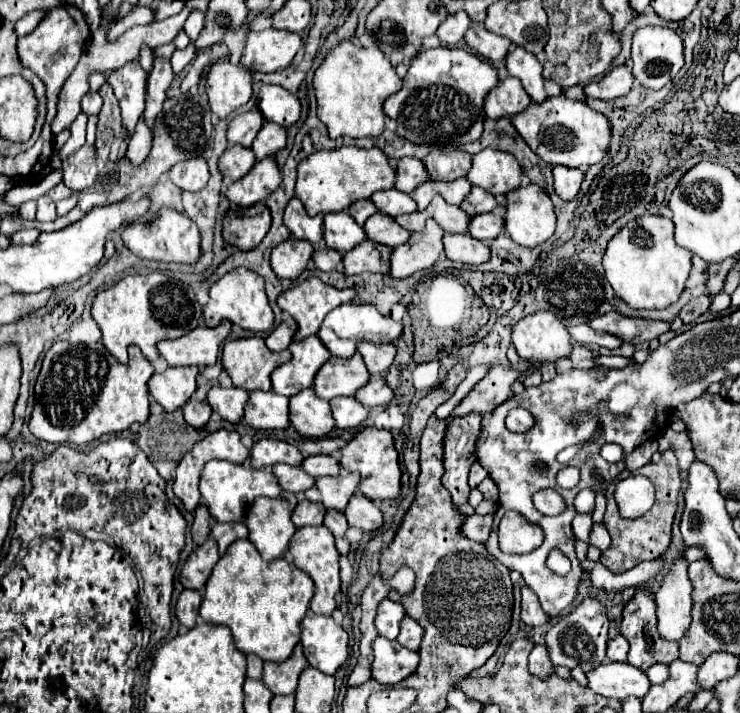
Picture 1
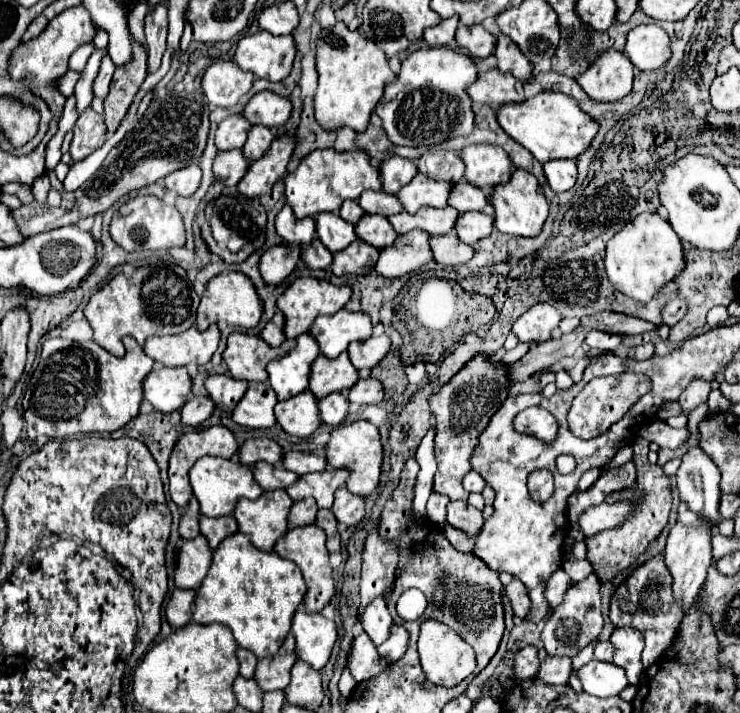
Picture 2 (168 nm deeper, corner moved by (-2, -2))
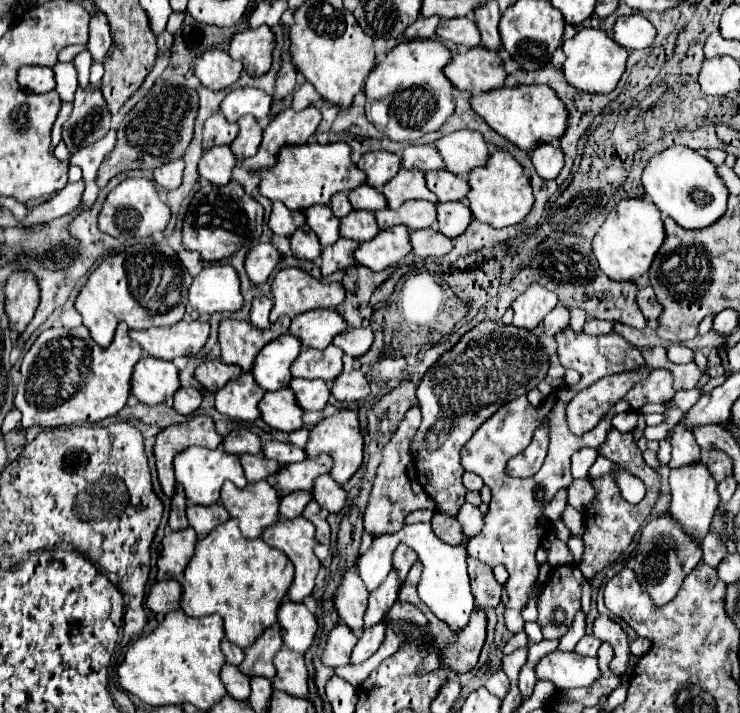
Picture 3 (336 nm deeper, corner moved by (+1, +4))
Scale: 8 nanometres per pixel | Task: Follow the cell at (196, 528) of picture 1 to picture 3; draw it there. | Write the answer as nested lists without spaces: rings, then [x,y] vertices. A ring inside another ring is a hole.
[[[177,484],[175,486],[175,494],[171,500],[171,512],[169,512],[169,528],[171,530],[183,530],[187,528],[187,518],[185,518],[185,496],[183,496],[183,488]]]

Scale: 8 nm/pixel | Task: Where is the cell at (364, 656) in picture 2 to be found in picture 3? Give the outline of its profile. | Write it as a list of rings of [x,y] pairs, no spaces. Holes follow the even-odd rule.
[[[335,624],[327,634],[327,644],[321,654],[321,662],[331,668],[349,664],[349,656],[355,648],[355,642],[357,638],[351,632],[351,628],[347,628],[345,624]]]

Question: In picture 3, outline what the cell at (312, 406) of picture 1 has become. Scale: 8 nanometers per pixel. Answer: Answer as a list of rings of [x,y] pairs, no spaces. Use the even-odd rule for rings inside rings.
[[[291,388],[265,392],[265,396],[259,402],[259,412],[265,424],[269,424],[275,430],[293,432],[303,426],[301,422],[303,410],[299,408],[299,404],[295,404],[295,396]]]

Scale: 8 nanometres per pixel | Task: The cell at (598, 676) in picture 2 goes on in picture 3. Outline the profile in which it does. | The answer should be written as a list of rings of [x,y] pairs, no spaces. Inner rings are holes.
[[[551,652],[537,662],[535,674],[539,680],[549,680],[557,690],[563,690],[593,684],[599,678],[599,666],[597,660],[575,652]]]

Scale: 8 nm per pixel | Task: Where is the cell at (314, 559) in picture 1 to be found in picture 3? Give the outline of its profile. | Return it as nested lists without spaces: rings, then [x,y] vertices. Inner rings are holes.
[[[299,516],[295,520],[287,520],[287,522],[279,520],[273,526],[267,526],[263,530],[261,540],[267,542],[269,546],[281,550],[293,562],[293,566],[295,566],[295,578],[293,578],[293,584],[289,586],[287,598],[291,602],[303,602],[303,598],[313,592],[313,588],[315,588],[315,576],[317,576],[317,572],[321,568],[317,556],[313,554],[313,546],[317,544],[317,540],[315,540],[315,526],[309,520],[303,520],[303,516]]]

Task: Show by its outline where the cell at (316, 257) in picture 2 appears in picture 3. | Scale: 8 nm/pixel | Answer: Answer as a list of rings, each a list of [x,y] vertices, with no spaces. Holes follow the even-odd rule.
[[[301,226],[299,230],[293,232],[291,236],[291,252],[297,258],[303,260],[317,260],[319,252],[321,252],[321,244],[317,240],[317,236],[311,232],[311,228]]]

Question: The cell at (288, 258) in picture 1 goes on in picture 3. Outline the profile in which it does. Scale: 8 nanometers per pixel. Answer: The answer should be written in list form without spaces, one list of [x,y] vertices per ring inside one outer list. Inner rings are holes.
[[[255,244],[245,256],[245,272],[253,284],[263,284],[275,270],[281,254],[271,244]]]

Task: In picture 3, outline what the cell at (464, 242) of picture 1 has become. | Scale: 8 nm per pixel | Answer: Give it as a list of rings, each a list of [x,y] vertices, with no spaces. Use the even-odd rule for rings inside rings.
[[[423,228],[409,234],[411,236],[411,248],[415,256],[421,258],[433,258],[433,256],[445,256],[453,248],[453,240],[443,236],[435,228]]]

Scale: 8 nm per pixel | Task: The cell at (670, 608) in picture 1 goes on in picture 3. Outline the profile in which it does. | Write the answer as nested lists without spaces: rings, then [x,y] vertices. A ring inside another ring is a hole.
[[[703,460],[695,462],[695,464],[687,464],[681,468],[671,470],[669,476],[669,486],[671,486],[671,516],[675,520],[679,520],[683,524],[683,528],[687,528],[687,532],[691,532],[695,538],[703,540],[707,534],[707,524],[711,524],[711,516],[715,514],[715,508],[721,504],[719,492],[717,492],[717,482],[711,476],[711,472],[707,470],[707,464]]]

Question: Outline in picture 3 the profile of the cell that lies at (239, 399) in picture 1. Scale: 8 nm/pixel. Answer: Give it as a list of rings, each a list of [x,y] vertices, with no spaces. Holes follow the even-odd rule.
[[[215,358],[215,360],[203,360],[195,368],[197,382],[205,390],[209,390],[209,392],[217,392],[219,388],[223,388],[223,384],[227,384],[233,378],[237,378],[239,374],[241,374],[239,366],[235,366],[235,364],[223,364],[219,358]]]

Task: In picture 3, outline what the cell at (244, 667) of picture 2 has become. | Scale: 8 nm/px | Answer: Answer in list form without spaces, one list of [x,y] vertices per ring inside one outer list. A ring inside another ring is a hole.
[[[227,640],[221,642],[221,652],[225,654],[225,660],[227,660],[229,664],[233,664],[233,666],[239,666],[239,664],[243,662],[243,650],[241,650],[239,646],[227,642]]]

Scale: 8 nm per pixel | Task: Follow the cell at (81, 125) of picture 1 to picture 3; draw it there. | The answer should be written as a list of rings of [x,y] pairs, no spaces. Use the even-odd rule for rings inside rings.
[[[87,50],[79,52],[73,58],[73,66],[77,70],[77,78],[79,78],[79,86],[87,86],[89,84],[89,68],[91,68],[91,54]]]

